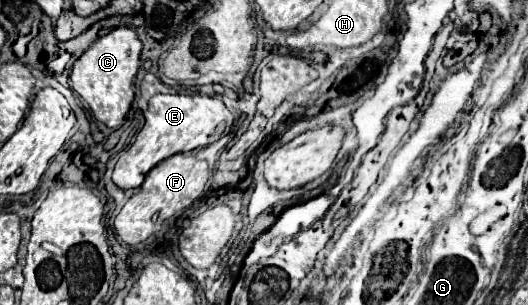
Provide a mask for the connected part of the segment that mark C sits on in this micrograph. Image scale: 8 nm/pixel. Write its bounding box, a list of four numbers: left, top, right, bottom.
[69,26,141,128]

